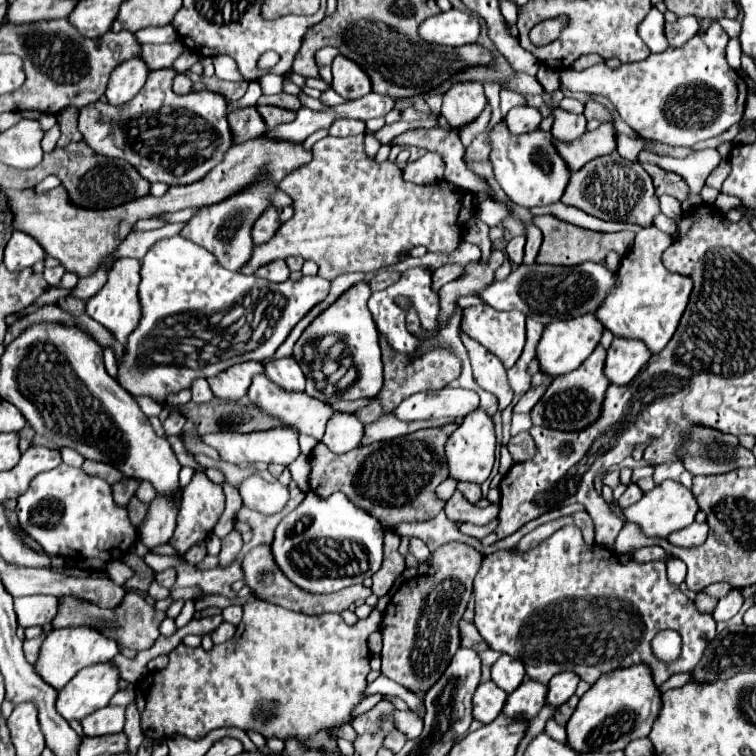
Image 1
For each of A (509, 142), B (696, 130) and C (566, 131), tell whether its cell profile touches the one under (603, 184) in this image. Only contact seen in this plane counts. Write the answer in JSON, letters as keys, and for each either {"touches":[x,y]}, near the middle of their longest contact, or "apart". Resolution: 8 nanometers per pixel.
{"A":{"touches":[565,187]},"B":"apart","C":"apart"}

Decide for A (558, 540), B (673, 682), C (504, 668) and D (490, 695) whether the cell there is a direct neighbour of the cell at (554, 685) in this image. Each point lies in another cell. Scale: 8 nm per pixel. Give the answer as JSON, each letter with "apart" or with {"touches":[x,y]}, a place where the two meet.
{"A":{"touches":[564,671]},"B":"apart","C":"apart","D":"apart"}

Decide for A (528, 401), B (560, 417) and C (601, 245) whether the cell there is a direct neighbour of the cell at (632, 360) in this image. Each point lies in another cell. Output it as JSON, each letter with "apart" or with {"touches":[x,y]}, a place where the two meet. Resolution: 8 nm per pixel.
{"A":"apart","B":{"touches":[604,367]},"C":"apart"}

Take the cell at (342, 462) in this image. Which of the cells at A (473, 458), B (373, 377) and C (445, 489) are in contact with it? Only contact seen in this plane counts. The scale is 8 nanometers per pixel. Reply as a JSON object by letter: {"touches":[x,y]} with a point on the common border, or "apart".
{"A":{"touches":[444,451]},"B":"apart","C":{"touches":[437,494]}}

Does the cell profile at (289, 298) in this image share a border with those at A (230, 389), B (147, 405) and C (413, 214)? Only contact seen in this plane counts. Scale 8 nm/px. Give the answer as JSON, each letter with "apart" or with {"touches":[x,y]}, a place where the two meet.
{"A":{"touches":[234,365]},"B":{"touches":[147,396]},"C":{"touches":[323,277]}}

